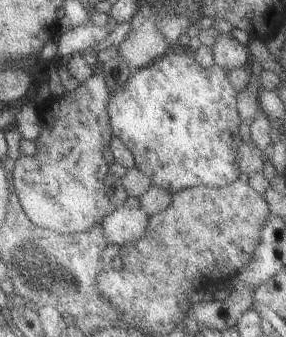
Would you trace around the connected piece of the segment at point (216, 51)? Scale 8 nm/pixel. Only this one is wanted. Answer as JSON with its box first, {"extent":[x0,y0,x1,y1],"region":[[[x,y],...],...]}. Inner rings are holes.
{"extent":[211,33,249,71],"region":[[[218,33],[211,51],[213,64],[225,71],[244,67],[249,63],[248,48],[238,43],[230,33]]]}

